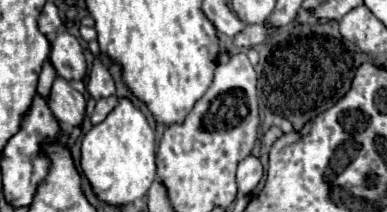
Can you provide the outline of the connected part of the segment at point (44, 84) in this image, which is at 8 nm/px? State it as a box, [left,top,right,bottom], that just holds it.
[38,62,56,98]

